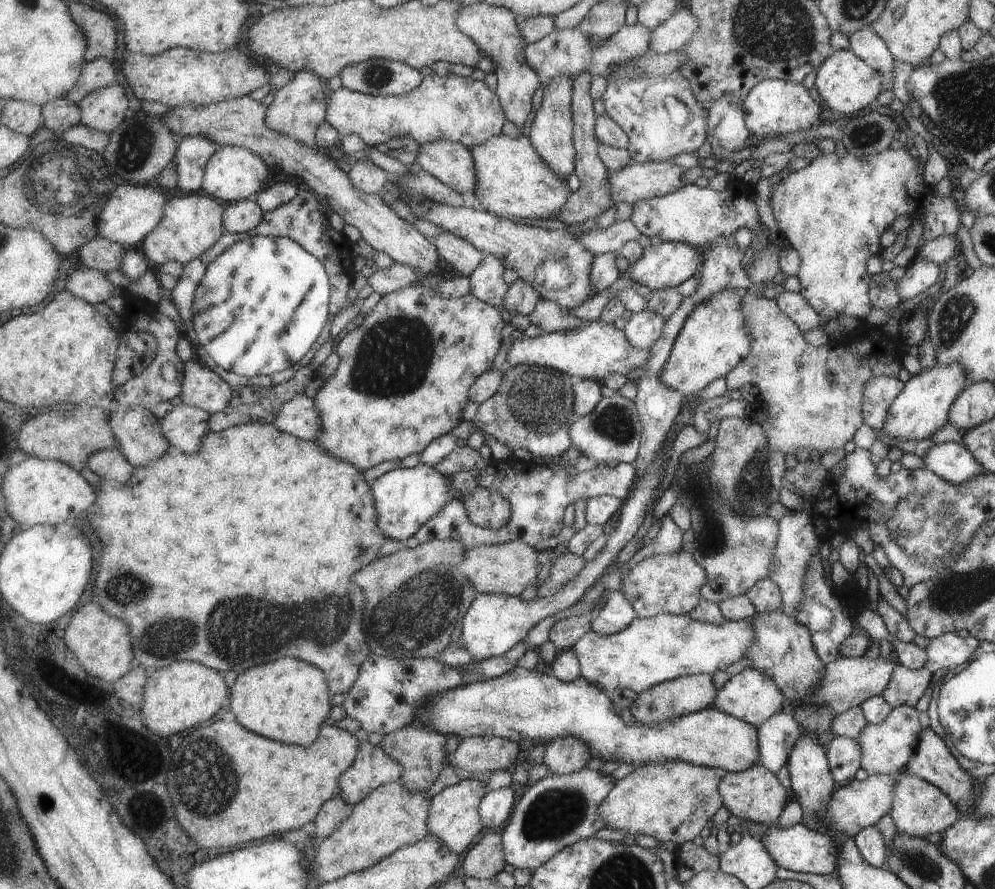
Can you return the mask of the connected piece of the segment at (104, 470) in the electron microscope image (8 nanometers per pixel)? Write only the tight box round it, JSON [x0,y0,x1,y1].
[88,449,134,482]

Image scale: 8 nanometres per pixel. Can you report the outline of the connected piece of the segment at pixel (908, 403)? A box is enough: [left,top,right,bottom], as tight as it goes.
[879,363,966,448]

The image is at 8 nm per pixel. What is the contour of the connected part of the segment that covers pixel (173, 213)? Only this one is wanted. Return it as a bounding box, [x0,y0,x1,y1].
[142,191,227,269]

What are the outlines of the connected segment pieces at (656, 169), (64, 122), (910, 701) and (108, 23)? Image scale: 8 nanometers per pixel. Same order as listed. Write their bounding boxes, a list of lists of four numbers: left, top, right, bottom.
[[608,161,685,204],[42,98,82,135],[881,665,931,707],[69,4,123,62]]

